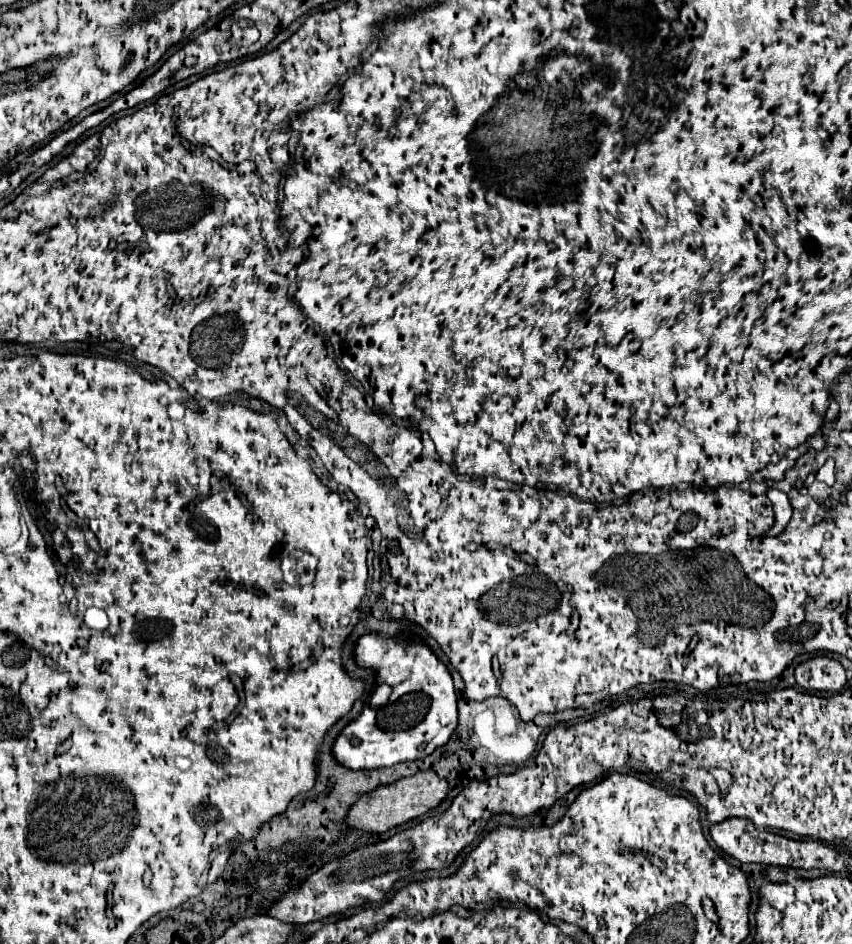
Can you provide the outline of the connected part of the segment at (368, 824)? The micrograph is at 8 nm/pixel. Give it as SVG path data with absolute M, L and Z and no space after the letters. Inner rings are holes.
M421 771L417 775L405 777L403 781L395 781L391 785L383 785L375 789L375 793L367 793L367 797L361 797L357 805L351 807L347 823L351 827L363 829L363 831L373 831L373 833L385 833L397 825L403 825L411 819L417 819L425 815L427 811L435 809L437 805L443 803L443 799L449 793L449 783L447 779L441 779L435 771Z

